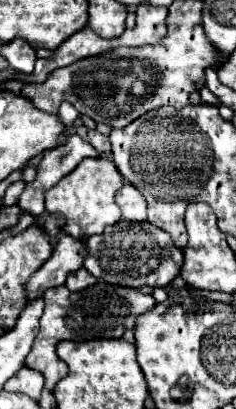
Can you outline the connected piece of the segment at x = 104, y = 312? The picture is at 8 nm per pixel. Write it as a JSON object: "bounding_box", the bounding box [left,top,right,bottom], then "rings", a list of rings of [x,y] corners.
{"bounding_box":[26,280,156,392],"rings":[[[98,280],[94,286],[82,292],[70,292],[66,290],[66,286],[58,286],[58,290],[46,290],[44,302],[46,302],[46,308],[40,318],[40,334],[34,340],[34,346],[26,358],[26,366],[40,370],[44,374],[46,388],[50,392],[54,390],[56,382],[68,374],[68,366],[46,366],[46,360],[56,358],[54,350],[58,342],[72,340],[72,328],[92,328],[92,338],[122,338],[126,328],[134,328],[134,324],[118,324],[118,318],[138,316],[156,306],[156,300],[152,294],[146,294],[134,288],[112,286],[104,280]]]}

